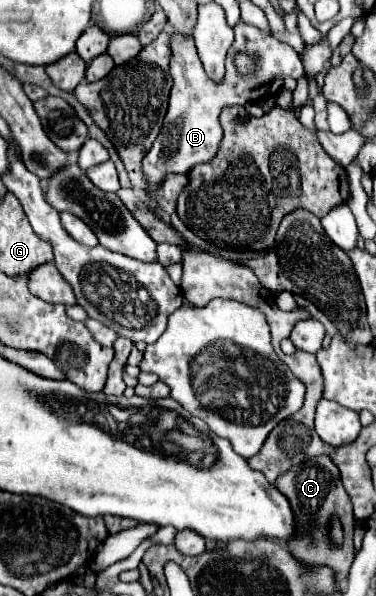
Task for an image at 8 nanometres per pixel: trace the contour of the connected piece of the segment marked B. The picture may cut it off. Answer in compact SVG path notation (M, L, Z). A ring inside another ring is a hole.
M239 20L233 30L235 30L235 42L231 44L231 50L227 54L223 82L215 82L205 76L201 60L195 50L195 42L189 34L169 32L171 78L173 78L173 88L169 94L169 108L165 114L165 124L163 124L155 144L143 158L143 172L151 186L157 186L159 182L163 182L163 178L169 172L187 174L195 164L209 162L217 154L219 142L223 138L221 124L219 124L219 112L225 106L247 104L247 102L255 102L257 98L263 98L263 96L273 96L281 90L285 76L291 76L295 80L303 76L303 64L301 64L297 52L289 44L279 42L269 32L263 32L251 24L245 24L243 20ZM237 52L257 55L261 70L257 70L249 78L237 76L237 70L233 66L233 56Z

